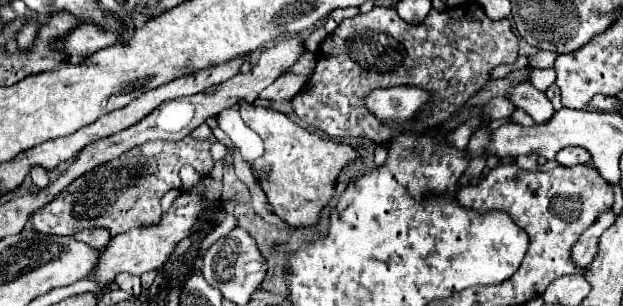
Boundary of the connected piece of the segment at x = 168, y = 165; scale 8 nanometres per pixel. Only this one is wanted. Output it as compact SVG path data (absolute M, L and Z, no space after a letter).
M203 123L181 141L151 141L139 145L75 179L59 197L35 211L29 223L35 231L47 235L75 235L79 229L89 227L107 227L111 235L119 235L133 227L155 223L161 217L159 199L167 191L181 187L179 169L183 165L193 165L199 173L209 173L213 169L209 149L215 141L217 139Z

